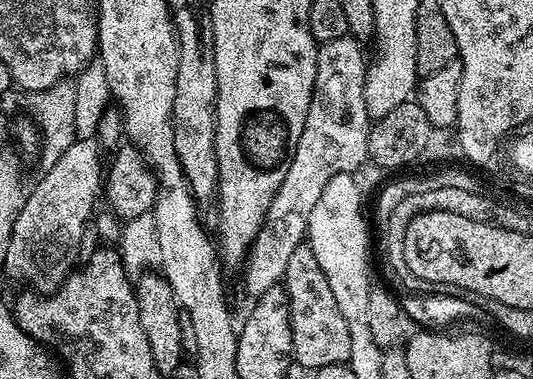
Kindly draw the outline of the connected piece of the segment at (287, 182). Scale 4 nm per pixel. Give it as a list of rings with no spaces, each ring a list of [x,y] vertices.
[[[355,36],[334,39],[330,43],[320,45],[316,50],[316,74],[314,75],[314,91],[310,99],[310,111],[306,115],[306,123],[302,127],[302,136],[298,139],[298,147],[292,153],[292,160],[286,167],[286,179],[282,179],[282,187],[270,199],[270,207],[264,216],[262,227],[248,249],[248,258],[242,266],[244,272],[244,289],[249,298],[255,299],[270,287],[281,284],[284,280],[286,263],[290,263],[290,255],[294,255],[294,247],[305,244],[308,235],[310,214],[318,204],[326,183],[334,179],[334,175],[343,173],[355,174],[360,164],[368,161],[368,131],[370,118],[366,111],[364,99],[364,70],[366,68],[366,49]]]

